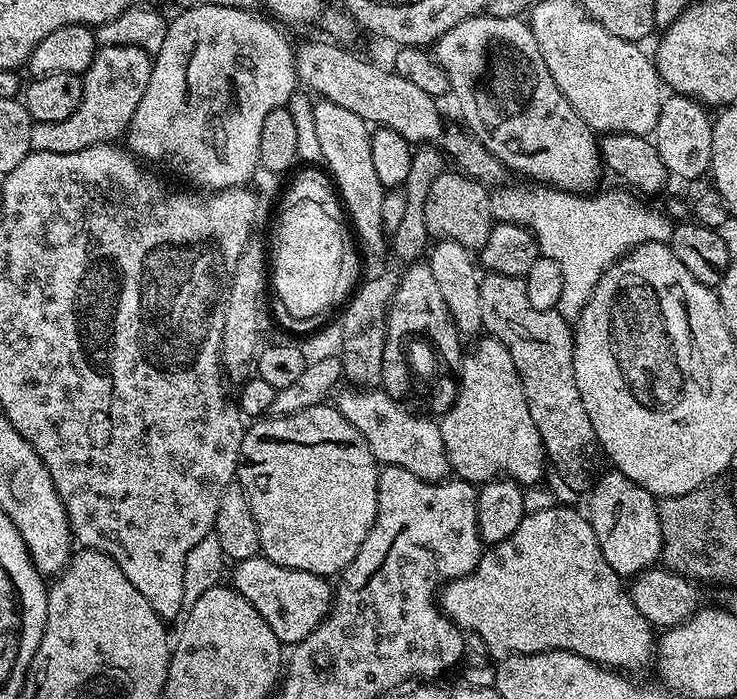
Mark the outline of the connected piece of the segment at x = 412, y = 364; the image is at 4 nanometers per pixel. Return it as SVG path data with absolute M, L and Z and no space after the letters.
M427 263L410 264L403 271L400 285L392 296L392 306L388 309L388 338L383 354L382 388L388 395L397 398L403 397L408 368L420 376L436 376L447 368L455 369L462 360L460 331L454 326L450 310Z

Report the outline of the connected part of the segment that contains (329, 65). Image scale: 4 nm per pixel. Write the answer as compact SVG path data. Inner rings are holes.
M308 40L295 49L296 78L309 93L334 102L368 121L369 125L389 128L413 146L428 146L444 132L437 101L426 90L406 82L394 70L379 68L368 60L348 52L347 47L324 40Z

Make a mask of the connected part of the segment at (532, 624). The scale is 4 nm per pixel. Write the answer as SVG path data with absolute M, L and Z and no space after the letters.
M555 506L556 508L540 508L537 512L529 511L522 518L522 522L518 526L518 530L514 530L514 534L510 534L510 538L506 538L502 542L491 545L481 555L478 566L468 576L463 576L457 580L450 580L443 585L442 591L438 596L438 603L444 613L449 616L461 630L465 633L477 636L478 639L484 640L484 644L488 647L488 652L495 658L503 658L506 656L529 656L530 654L538 654L539 652L577 652L582 658L593 660L596 664L602 664L606 668L619 670L624 674L633 674L639 668L644 668L653 663L654 660L654 629L652 623L646 618L642 618L642 614L638 614L638 606L634 606L632 601L632 593L626 587L625 581L610 566L610 562L606 562L606 558L602 554L602 550L598 546L598 538L592 529L592 523L589 522L587 515L583 511L575 512L577 509L572 506Z

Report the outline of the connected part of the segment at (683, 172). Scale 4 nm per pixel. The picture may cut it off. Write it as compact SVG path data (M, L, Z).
M679 94L669 95L661 101L659 118L656 128L652 133L656 152L662 158L663 165L666 166L669 175L682 179L682 182L693 180L696 177L705 175L711 169L712 152L713 152L713 136L712 136L712 120L707 116L707 109L700 104L699 101L693 100L688 96Z

